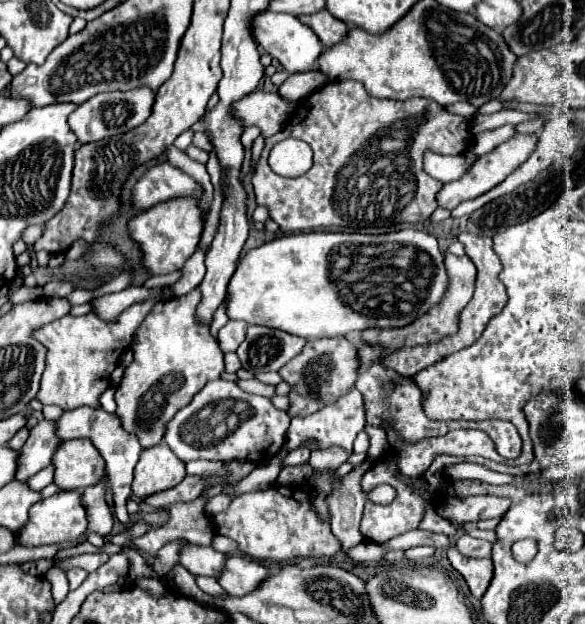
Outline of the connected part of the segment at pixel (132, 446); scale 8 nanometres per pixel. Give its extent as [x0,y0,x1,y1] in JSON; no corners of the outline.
[56,407,140,527]

